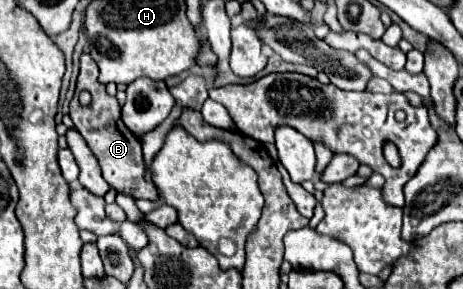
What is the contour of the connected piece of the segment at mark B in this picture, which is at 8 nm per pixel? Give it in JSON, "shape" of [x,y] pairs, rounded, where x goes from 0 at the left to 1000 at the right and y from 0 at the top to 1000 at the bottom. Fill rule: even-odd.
{"shape":[[[179,180],[171,201],[171,270],[166,270],[166,311],[162,332],[149,360],[149,401],[162,429],[162,443],[179,464],[179,478],[188,484],[192,512],[201,519],[201,533],[210,540],[218,588],[222,588],[222,616],[231,623],[231,637],[240,651],[248,651],[253,664],[270,664],[283,685],[317,685],[317,692],[339,692],[339,651],[330,630],[313,630],[309,602],[313,602],[313,567],[309,567],[309,540],[305,540],[305,484],[266,429],[261,415],[261,360],[248,332],[235,332],[227,318],[227,291],[218,291],[210,277],[210,215]],[[175,311],[192,311],[201,332],[197,367],[179,374],[171,360],[171,318]]]}

